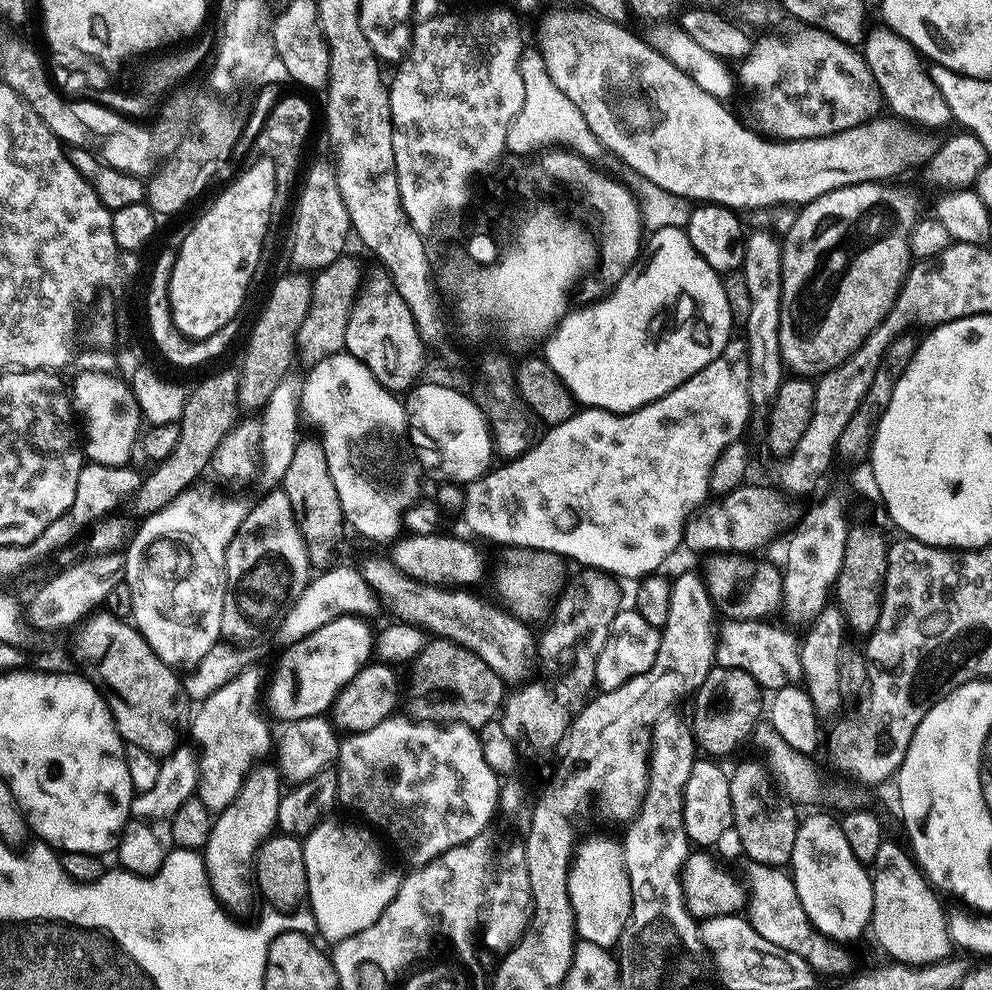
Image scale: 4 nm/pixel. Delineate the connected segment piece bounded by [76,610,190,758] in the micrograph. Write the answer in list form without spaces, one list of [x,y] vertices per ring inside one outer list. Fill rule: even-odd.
[[[97,611],[80,630],[80,638],[76,642],[76,656],[84,667],[81,668],[83,675],[100,689],[104,699],[108,701],[108,708],[116,719],[116,731],[120,733],[124,743],[138,746],[157,758],[169,756],[176,748],[181,747],[180,727],[189,723],[190,697],[184,691],[184,682],[177,669],[162,662],[162,658],[158,658],[155,650],[144,640],[144,635],[127,619],[114,617],[108,611]]]

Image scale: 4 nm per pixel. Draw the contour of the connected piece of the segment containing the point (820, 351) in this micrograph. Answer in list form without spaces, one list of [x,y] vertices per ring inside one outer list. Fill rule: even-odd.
[[[877,182],[870,184],[852,184],[847,185],[845,188],[834,189],[820,197],[816,200],[812,200],[810,203],[803,205],[799,209],[800,212],[796,216],[796,221],[788,228],[788,233],[782,236],[782,247],[780,250],[780,261],[782,262],[782,296],[780,298],[780,329],[778,330],[778,342],[780,343],[780,357],[784,360],[784,367],[789,373],[795,374],[800,378],[819,378],[824,375],[825,372],[834,370],[842,362],[846,362],[855,354],[861,346],[866,342],[866,338],[870,338],[870,334],[876,327],[886,318],[887,312],[884,310],[884,300],[890,300],[895,304],[895,300],[892,298],[892,292],[897,295],[900,293],[900,288],[904,285],[904,280],[908,277],[908,269],[912,267],[914,263],[914,257],[912,255],[912,232],[916,228],[918,223],[918,215],[916,216],[916,204],[912,201],[912,196],[908,192],[903,192],[900,188],[891,188],[893,185],[888,182]]]

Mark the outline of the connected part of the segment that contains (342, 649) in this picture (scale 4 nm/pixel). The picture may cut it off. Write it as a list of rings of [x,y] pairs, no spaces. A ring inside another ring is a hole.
[[[340,616],[334,622],[326,622],[326,626],[314,630],[314,634],[287,645],[272,681],[269,684],[267,681],[266,684],[266,696],[268,692],[268,704],[272,707],[273,714],[283,722],[291,722],[327,713],[336,701],[336,695],[356,677],[362,666],[369,663],[368,654],[374,650],[374,632],[368,629],[368,624],[369,621],[364,618]],[[292,660],[300,660],[300,668]]]

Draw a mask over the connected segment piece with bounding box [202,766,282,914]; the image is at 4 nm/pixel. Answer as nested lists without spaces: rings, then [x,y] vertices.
[[[253,767],[242,782],[242,790],[213,819],[210,838],[202,850],[204,868],[208,871],[208,885],[229,913],[248,912],[252,899],[257,899],[258,889],[254,883],[256,852],[269,836],[277,831],[276,819],[282,795],[282,778],[275,767]]]

